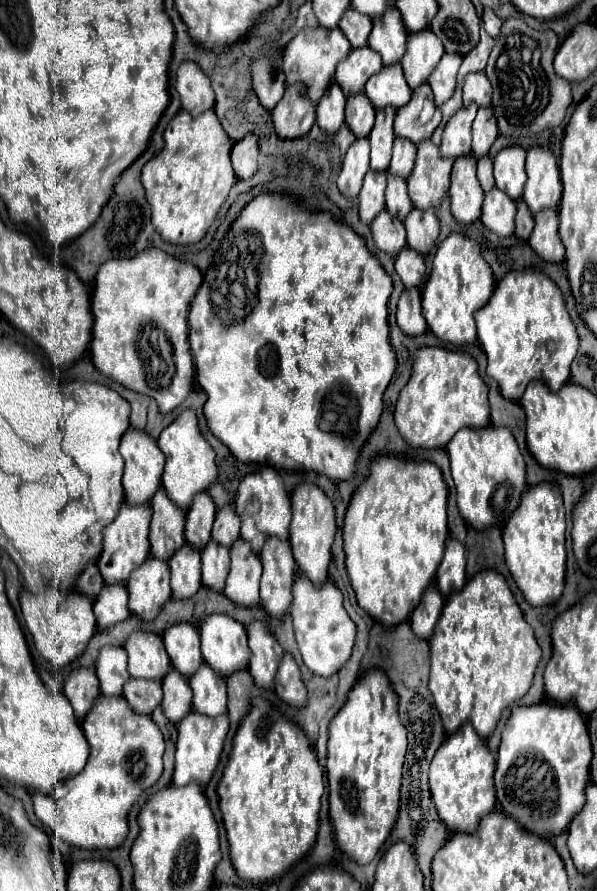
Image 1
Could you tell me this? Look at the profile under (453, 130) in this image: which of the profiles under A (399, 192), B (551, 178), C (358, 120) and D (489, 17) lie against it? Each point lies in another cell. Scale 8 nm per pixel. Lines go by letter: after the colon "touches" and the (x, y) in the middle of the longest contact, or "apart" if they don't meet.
A: apart
B: apart
C: apart
D: apart

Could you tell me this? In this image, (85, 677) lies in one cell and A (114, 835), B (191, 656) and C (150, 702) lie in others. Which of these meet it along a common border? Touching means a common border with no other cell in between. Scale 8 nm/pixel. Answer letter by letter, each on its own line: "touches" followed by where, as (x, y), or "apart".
A: touches (90, 709)
B: apart
C: apart

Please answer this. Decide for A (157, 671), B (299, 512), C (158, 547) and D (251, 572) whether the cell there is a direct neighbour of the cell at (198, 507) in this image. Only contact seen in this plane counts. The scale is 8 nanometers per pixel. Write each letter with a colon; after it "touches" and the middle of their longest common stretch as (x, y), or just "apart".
A: apart
B: apart
C: touches (184, 526)
D: apart

